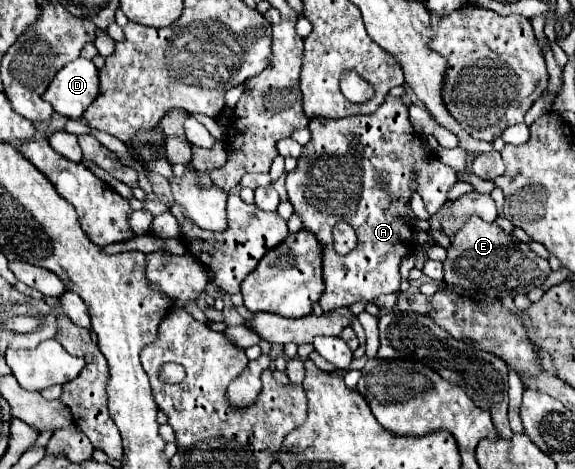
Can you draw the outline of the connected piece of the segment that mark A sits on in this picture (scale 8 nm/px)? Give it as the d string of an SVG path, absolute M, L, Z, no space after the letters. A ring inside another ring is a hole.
M388 95L384 105L370 115L356 115L344 119L310 119L308 125L312 139L304 145L302 157L294 171L286 177L288 199L294 205L294 211L300 213L304 229L314 231L318 241L324 243L324 293L320 297L322 311L334 311L340 307L350 307L352 303L370 303L384 293L396 293L400 289L400 261L414 251L414 225L416 215L410 209L412 197L412 173L418 173L416 191L422 195L424 205L430 213L436 213L444 203L448 189L458 181L456 171L438 161L438 155L428 151L422 143L422 137L412 129L408 119L408 105L402 97ZM378 171L386 171L388 183L384 187L374 179ZM340 221L346 221L354 227L358 235L358 245L348 255L336 255L332 245L332 227Z

